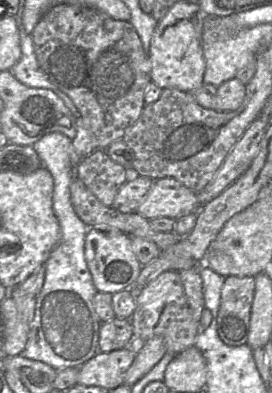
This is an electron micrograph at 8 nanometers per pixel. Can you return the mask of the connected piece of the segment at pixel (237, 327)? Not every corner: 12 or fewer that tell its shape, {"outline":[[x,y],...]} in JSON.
{"outline":[[255,277],[225,278],[217,332],[247,344]]}

